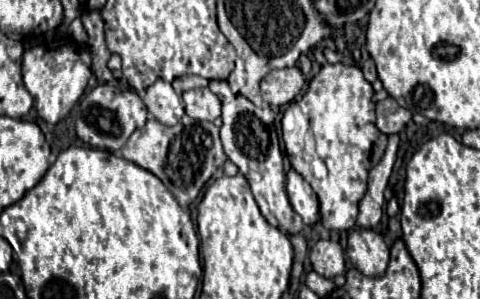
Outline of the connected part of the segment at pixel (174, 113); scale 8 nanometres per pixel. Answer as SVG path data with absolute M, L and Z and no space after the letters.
M157 79L147 89L145 107L163 125L177 125L177 121L183 115L183 101L181 101L181 97L163 79Z

